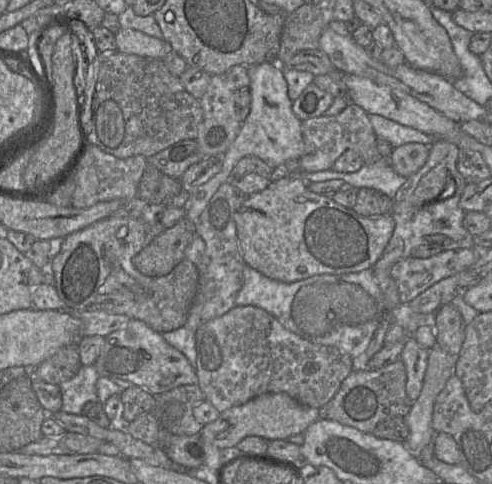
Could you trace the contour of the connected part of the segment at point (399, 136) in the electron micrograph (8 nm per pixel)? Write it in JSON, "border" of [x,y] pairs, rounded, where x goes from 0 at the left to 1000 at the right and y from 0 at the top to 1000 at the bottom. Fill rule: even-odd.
{"border":[[[746,236],[746,244],[764,283],[789,291],[799,306],[827,295],[856,295],[876,302],[884,289],[894,289],[770,238]]]}

